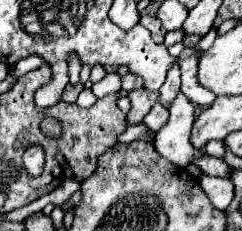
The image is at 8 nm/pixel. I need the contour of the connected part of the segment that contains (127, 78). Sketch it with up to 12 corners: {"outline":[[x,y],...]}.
{"outline":[[127,73],[121,89],[127,92],[143,88],[141,77]]}

